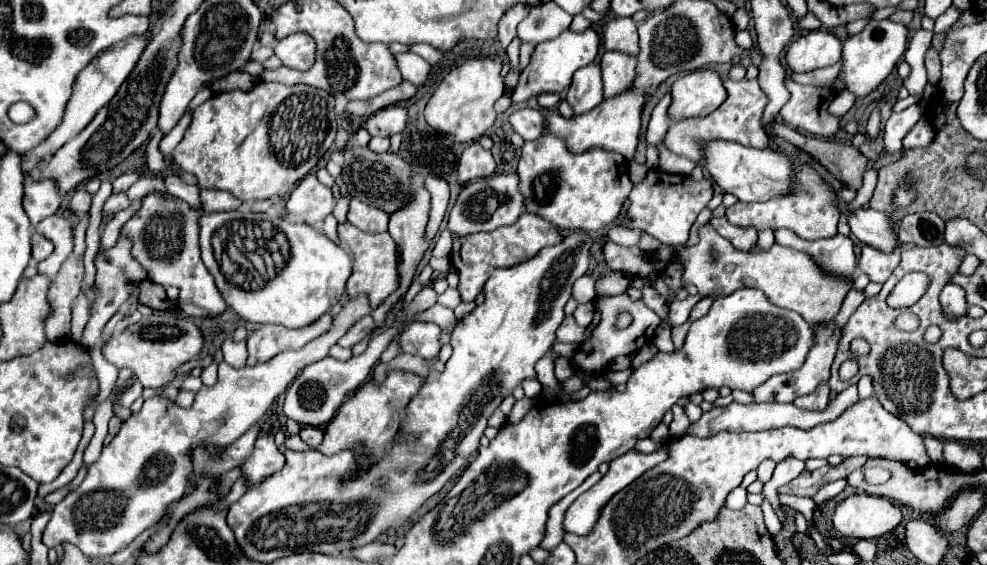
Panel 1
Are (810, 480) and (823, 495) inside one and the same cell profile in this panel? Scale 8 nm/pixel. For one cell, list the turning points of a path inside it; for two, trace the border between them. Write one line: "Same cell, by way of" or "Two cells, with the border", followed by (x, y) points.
Two cells, with the border (812, 498), (820, 491), (820, 488), (822, 486), (825, 486), (830, 482), (835, 482), (838, 480), (848, 478)

